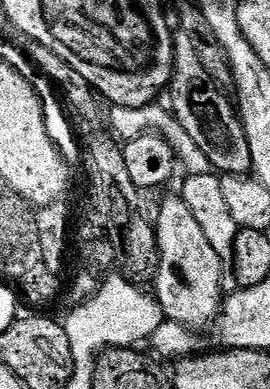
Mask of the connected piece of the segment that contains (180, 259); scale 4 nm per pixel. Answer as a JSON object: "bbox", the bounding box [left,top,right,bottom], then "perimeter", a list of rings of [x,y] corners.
{"bbox":[154,197,225,329],"perimeter":[[[182,197],[168,199],[154,216],[157,245],[160,250],[160,264],[154,280],[154,294],[164,310],[165,319],[173,319],[193,329],[215,324],[220,314],[224,291],[225,264],[214,253],[202,225]]]}

